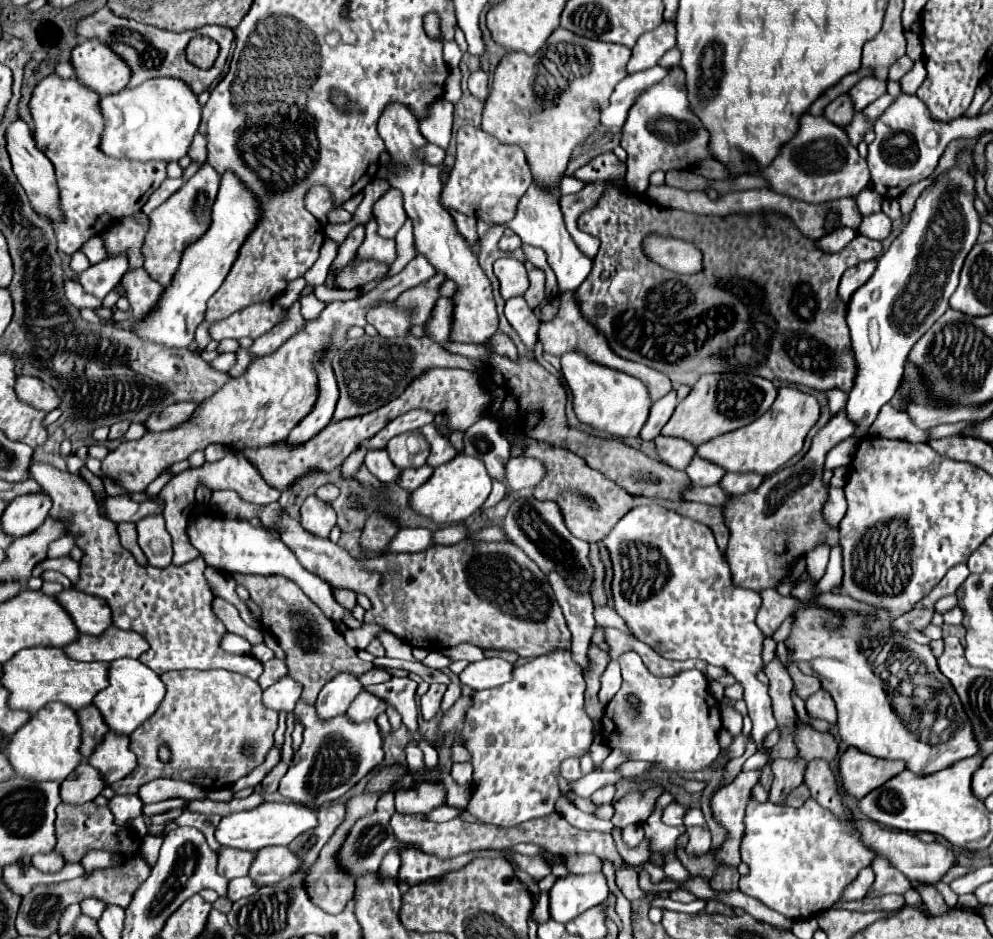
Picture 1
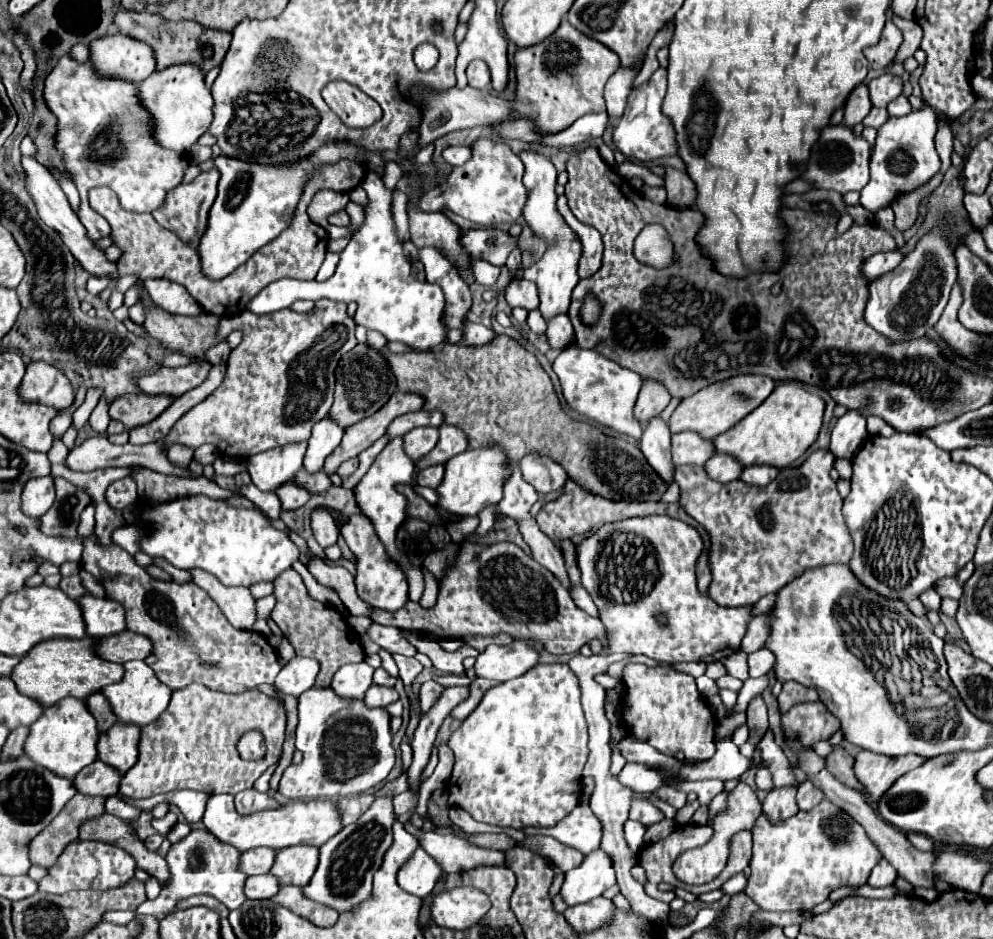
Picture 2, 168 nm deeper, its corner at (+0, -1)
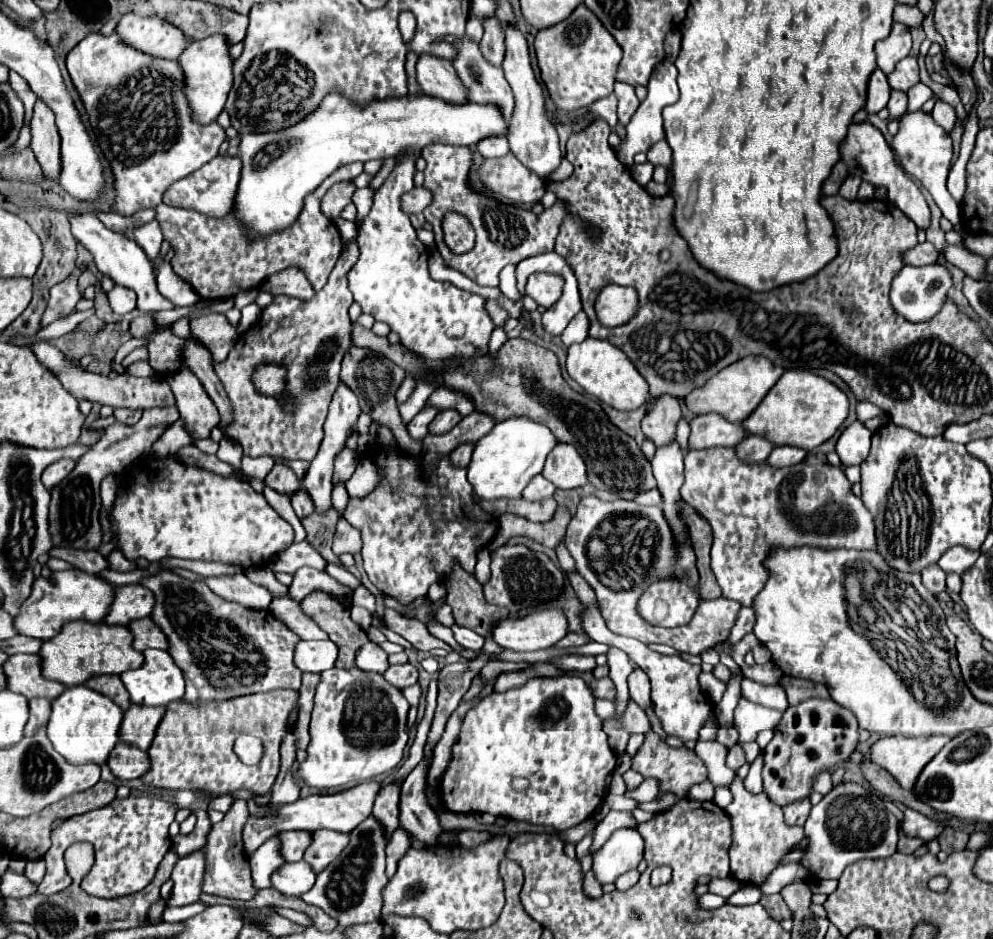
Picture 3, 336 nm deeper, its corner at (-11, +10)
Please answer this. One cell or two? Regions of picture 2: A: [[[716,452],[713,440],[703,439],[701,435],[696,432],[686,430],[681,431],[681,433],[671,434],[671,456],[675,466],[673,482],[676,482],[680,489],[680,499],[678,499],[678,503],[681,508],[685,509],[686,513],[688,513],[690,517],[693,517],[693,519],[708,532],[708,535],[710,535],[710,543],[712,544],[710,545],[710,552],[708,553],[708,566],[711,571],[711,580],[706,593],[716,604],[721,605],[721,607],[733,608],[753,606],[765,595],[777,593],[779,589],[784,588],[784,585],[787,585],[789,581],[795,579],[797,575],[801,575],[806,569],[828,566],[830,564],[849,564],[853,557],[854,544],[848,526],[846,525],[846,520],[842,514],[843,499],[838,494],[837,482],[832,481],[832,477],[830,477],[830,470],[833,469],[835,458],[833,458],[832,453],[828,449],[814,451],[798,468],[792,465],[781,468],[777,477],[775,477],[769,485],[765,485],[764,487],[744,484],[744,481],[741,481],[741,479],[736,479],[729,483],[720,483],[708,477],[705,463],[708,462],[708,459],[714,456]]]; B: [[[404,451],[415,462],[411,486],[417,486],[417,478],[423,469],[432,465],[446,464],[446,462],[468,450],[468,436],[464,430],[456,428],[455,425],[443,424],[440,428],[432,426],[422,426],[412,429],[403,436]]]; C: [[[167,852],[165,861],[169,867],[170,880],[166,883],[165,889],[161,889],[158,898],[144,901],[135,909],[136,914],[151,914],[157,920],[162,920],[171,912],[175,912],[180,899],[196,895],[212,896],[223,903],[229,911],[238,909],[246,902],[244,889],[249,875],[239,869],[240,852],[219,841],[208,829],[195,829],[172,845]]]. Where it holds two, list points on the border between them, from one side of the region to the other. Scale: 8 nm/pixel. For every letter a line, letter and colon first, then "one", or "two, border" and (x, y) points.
A: two, border (675, 466), (688, 463), (704, 466)
B: two, border (439, 428), (438, 439), (435, 445), (421, 458), (414, 461)
C: one

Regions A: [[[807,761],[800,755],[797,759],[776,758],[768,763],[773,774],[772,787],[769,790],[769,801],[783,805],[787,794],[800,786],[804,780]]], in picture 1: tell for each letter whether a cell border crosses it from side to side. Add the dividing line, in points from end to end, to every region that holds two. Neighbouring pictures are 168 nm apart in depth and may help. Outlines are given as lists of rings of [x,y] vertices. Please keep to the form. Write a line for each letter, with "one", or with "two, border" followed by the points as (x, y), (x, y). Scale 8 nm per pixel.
A: one

